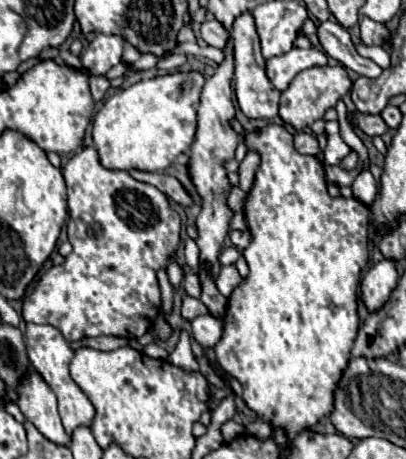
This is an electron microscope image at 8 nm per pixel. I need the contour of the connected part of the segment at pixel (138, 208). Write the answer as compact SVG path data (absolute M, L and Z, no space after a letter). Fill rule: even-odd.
M84 147L80 153L76 153L64 167L64 181L68 187L68 211L70 211L70 219L68 219L68 241L72 243L72 255L68 255L64 259L62 265L54 265L50 267L36 283L36 287L22 299L22 317L28 323L48 323L54 325L56 329L60 329L60 333L64 335L66 341L78 341L84 337L98 337L98 335L116 335L116 337L124 337L124 339L138 339L142 337L154 323L154 319L160 313L160 287L156 281L156 269L166 267L168 257L178 249L180 243L180 217L178 213L168 205L168 197L158 191L152 185L140 183L134 177L130 177L130 173L126 171L108 171L100 165L98 161L98 153L94 147Z

